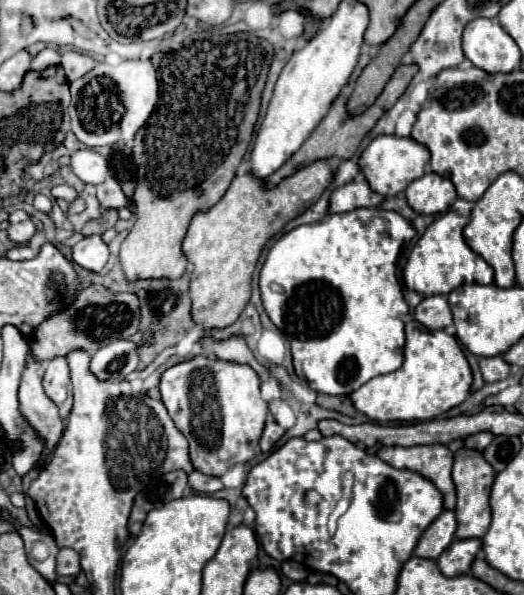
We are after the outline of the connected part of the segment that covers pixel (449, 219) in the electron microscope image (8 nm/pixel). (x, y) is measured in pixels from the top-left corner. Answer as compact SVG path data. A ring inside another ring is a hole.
M448 210L444 216L434 220L422 238L416 242L412 248L408 262L402 270L402 278L408 290L416 290L422 296L432 296L432 294L448 294L454 288L462 284L492 284L494 282L494 270L492 266L478 256L476 252L470 250L466 244L462 230L468 224L468 216L460 216L454 210Z

